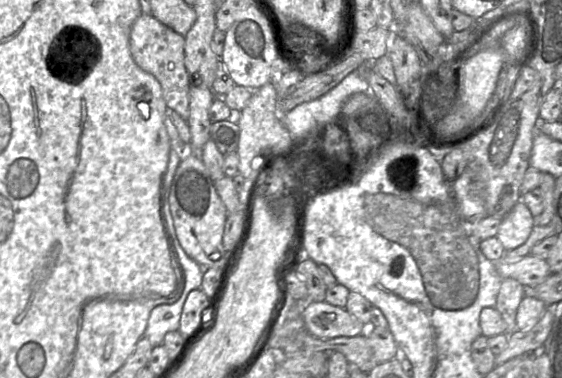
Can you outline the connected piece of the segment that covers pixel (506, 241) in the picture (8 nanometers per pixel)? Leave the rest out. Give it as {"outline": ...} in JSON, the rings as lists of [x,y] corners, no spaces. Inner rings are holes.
{"outline":[[[518,201],[503,218],[497,238],[506,251],[513,250],[526,242],[533,227],[533,215],[529,208]]]}

